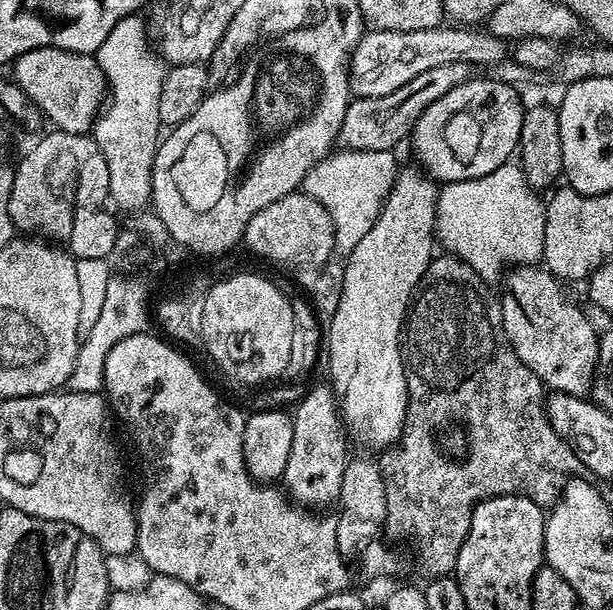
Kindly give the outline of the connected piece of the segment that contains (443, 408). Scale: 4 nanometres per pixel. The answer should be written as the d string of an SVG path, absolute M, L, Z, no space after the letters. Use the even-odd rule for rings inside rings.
M437 254L416 286L402 332L408 404L400 439L378 455L388 514L382 523L394 538L405 539L412 546L416 563L428 581L455 572L458 553L466 533L470 533L472 514L482 501L499 495L521 495L548 509L570 480L584 471L584 463L572 446L554 433L548 420L546 388L514 353L504 332L500 300L488 287L483 277L461 259ZM451 419L464 423L468 434L468 456L461 463L447 459L436 444L436 427L446 426Z

